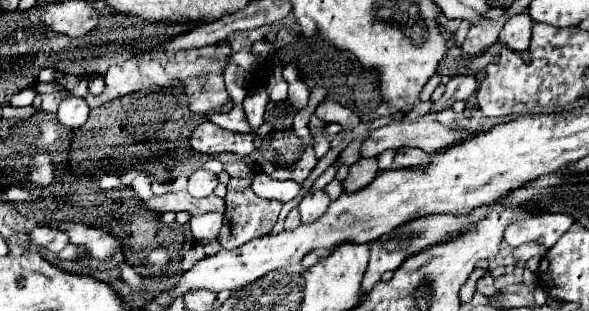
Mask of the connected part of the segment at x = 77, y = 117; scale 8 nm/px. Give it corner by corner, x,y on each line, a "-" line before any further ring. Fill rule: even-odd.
73,93
63,97
59,111
57,111
57,119
61,125
69,129
77,129
87,123
87,117
89,117
89,105
85,103
83,97
77,97

